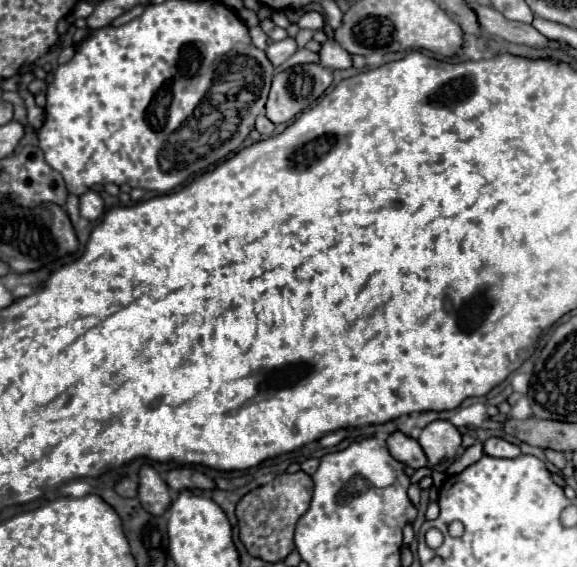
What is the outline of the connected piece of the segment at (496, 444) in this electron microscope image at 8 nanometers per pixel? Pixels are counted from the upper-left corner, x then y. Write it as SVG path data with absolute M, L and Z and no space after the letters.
M489 438L485 444L483 444L483 450L487 456L493 456L493 458L517 458L521 454L519 446L515 444L509 444L507 440L503 438Z

